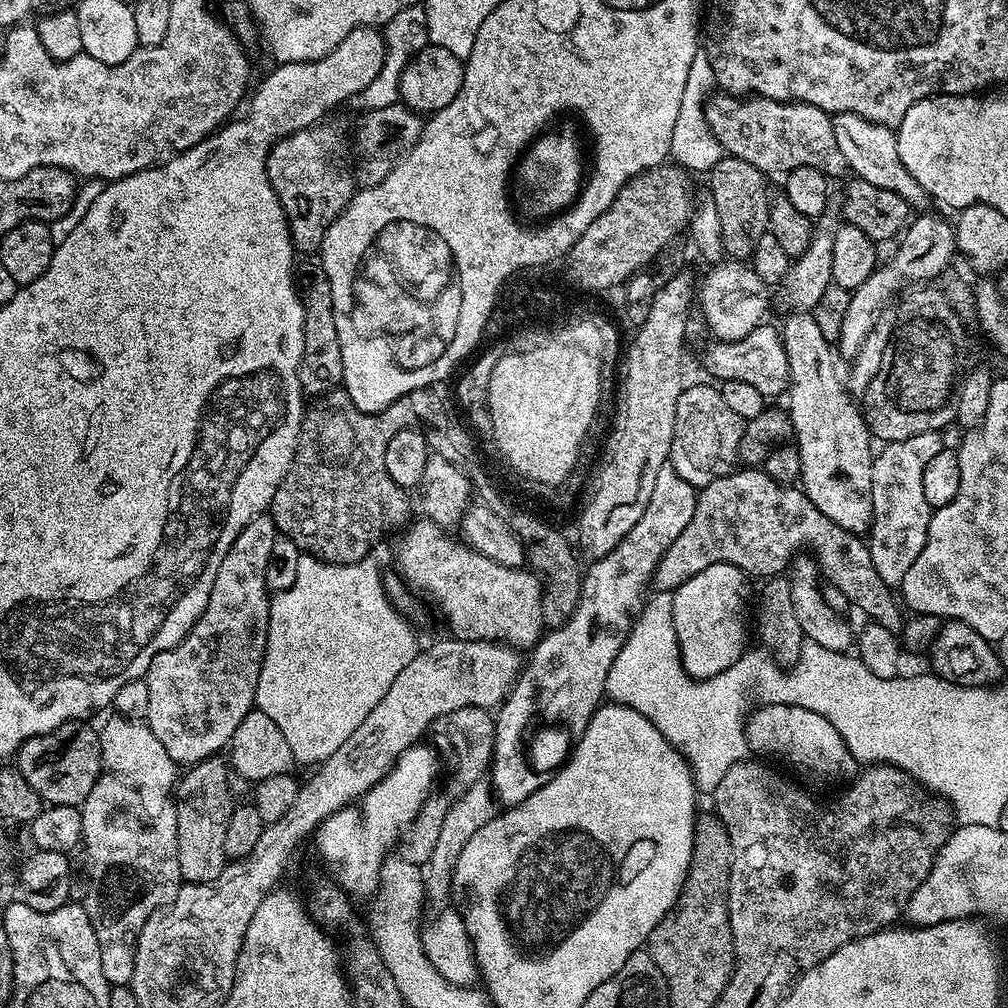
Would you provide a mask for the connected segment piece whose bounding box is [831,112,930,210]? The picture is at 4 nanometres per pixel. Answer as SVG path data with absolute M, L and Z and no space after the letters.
M837 112L831 117L834 126L834 136L838 142L838 150L842 150L844 163L850 169L851 175L858 180L870 182L873 186L882 186L882 190L894 190L908 204L909 209L924 210L930 204L930 197L918 182L902 166L896 153L896 134L887 124L875 124L858 114Z

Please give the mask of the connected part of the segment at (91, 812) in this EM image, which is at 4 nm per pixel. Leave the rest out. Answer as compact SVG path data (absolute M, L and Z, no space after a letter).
M102 774L94 782L94 790L90 790L83 804L79 805L82 848L88 851L88 860L92 863L88 895L82 903L94 926L94 934L98 934L98 946L102 950L102 974L106 974L109 984L113 986L131 985L138 934L142 934L142 926L146 926L146 918L150 918L154 910L174 902L182 883L175 807L168 806L165 812L152 813L140 796L143 795L128 781L121 780L115 774Z

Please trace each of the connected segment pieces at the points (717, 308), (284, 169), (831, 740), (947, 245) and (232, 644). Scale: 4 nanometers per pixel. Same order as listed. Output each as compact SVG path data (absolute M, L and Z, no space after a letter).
M728 258L721 264L711 265L707 271L704 285L698 288L698 302L700 298L700 310L716 340L741 340L758 325L765 323L769 289L752 267Z
M325 118L318 124L311 124L309 128L299 128L297 132L277 140L268 151L270 186L274 186L274 194L278 194L278 202L288 220L288 233L292 235L292 246L297 253L315 253L319 249L328 227L344 213L344 207L351 202L358 191L356 177L350 167L349 125L347 128L342 121L332 119L336 118Z
M796 702L792 703L768 704L757 712L755 709L749 715L746 721L749 749L773 761L785 760L794 771L801 772L812 780L847 781L855 777L858 762L850 754L846 742L842 742L842 734L838 734L832 723L822 718L821 712L810 710Z
M920 214L920 216L911 221L905 227L902 235L899 237L898 243L895 245L896 253L889 258L888 261L881 263L870 274L870 278L866 278L866 282L862 282L862 286L851 289L850 306L846 306L846 315L842 318L842 330L840 331L840 339L838 341L838 352L841 357L852 358L862 346L862 342L866 342L866 338L870 338L870 330L873 330L874 324L878 321L878 316L892 304L892 295L899 288L904 288L915 285L915 280L918 282L932 282L935 276L943 274L948 263L952 260L952 255L957 255L956 246L956 230L951 223L944 221L940 216L924 216L928 214Z
M271 515L255 516L234 538L210 590L206 610L196 619L195 626L188 631L179 644L170 650L162 650L150 662L146 679L150 686L150 710L147 726L166 746L166 754L178 766L191 766L223 753L231 745L238 722L253 711L258 690L258 674L262 670L268 619L270 618L270 593L266 586L266 565L270 563L270 549L274 547L278 529Z

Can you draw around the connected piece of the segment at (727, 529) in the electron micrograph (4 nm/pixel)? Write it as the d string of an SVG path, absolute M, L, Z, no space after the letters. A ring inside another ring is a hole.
M756 466L733 470L699 489L694 515L659 560L652 584L657 591L673 592L695 574L700 574L711 565L720 564L734 565L754 578L772 578L781 575L781 571L785 571L791 565L793 558L805 549L803 546L809 546L808 550L815 558L819 571L821 568L826 576L825 581L838 587L846 596L849 605L864 612L873 623L884 626L897 636L901 635L906 621L905 615L902 616L901 605L891 585L884 583L878 575L878 570L874 568L867 541L853 532L844 530L836 522L831 522L830 518L810 502L803 489L795 485L776 483L762 468Z

